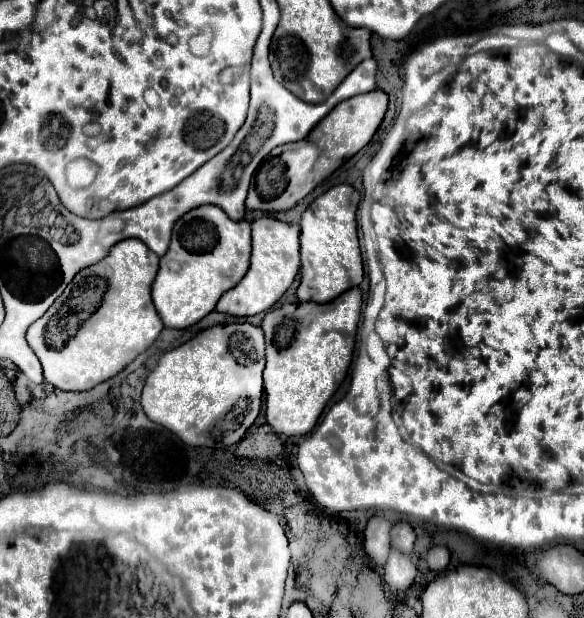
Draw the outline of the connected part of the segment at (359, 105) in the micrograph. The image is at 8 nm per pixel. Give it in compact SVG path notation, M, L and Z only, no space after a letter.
M374 89L374 91L368 91L368 93L362 93L362 95L356 95L356 97L350 97L342 103L338 103L312 131L306 139L302 141L296 141L296 143L286 143L282 145L282 153L280 153L280 159L286 163L286 179L288 179L288 187L284 189L284 193L272 201L266 201L262 199L260 207L254 207L254 209L262 209L262 211L286 211L290 207L294 207L300 199L304 199L318 183L322 183L330 173L334 173L336 167L340 167L340 161L344 159L350 159L354 153L358 153L370 139L372 135L376 133L378 125L382 123L382 117L386 113L386 107L388 107L388 95L380 89Z

